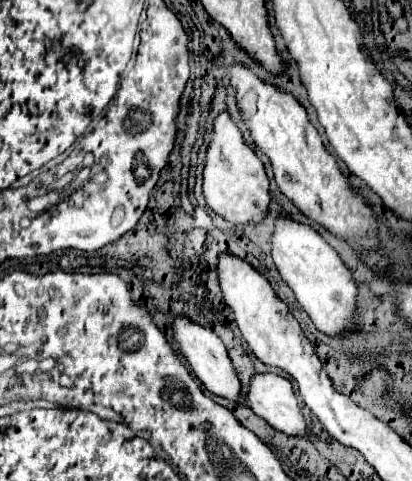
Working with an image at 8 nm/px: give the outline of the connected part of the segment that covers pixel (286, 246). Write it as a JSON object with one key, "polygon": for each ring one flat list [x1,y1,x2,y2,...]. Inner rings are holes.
{"polygon":[[288,214,276,216,270,240,272,240,272,258,282,280,292,288,296,300,308,312,316,328,326,334,340,334,350,330,356,322,354,312,358,292,350,270,340,260,336,250,330,248,312,226,292,220]]}

